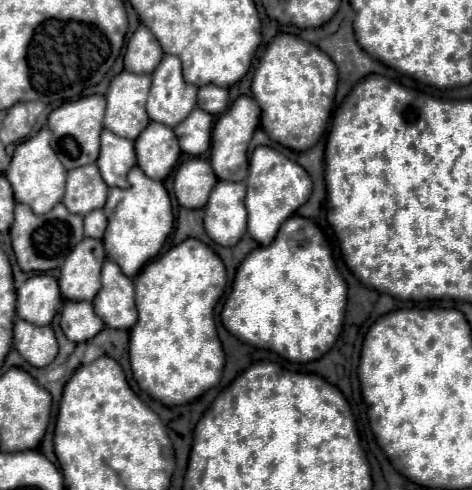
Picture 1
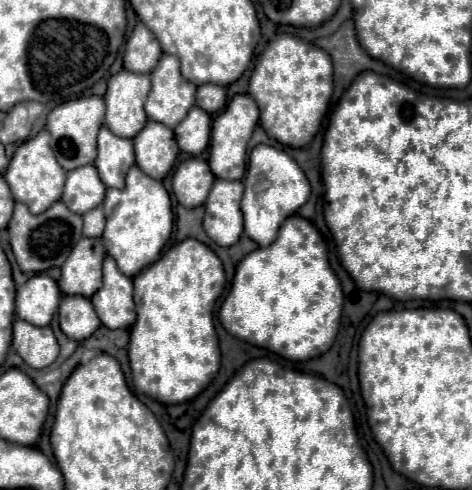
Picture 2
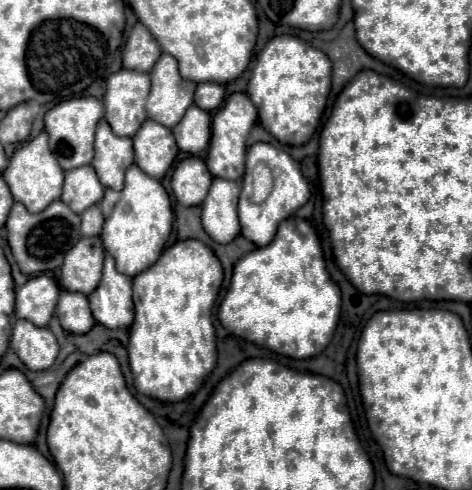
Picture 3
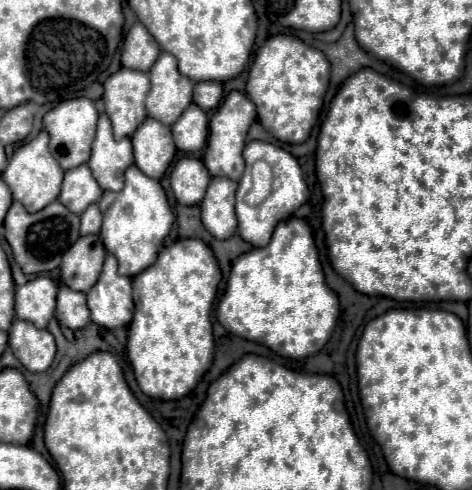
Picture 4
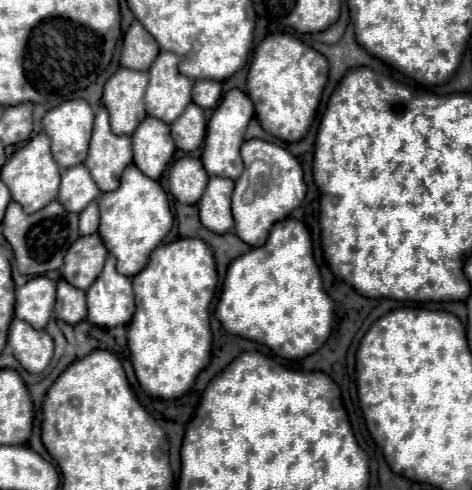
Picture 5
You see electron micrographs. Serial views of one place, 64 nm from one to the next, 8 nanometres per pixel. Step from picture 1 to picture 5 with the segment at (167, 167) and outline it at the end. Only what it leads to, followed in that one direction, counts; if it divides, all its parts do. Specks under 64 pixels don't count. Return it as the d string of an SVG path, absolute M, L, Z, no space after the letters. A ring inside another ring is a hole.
M146 116L132 134L134 164L152 180L158 180L174 154L174 140L168 124Z

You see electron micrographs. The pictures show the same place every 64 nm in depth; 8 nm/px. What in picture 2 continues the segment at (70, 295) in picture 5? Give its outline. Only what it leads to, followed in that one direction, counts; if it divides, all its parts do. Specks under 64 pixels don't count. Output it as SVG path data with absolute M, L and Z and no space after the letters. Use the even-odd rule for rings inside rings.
M62 296L58 306L58 320L62 332L72 340L84 340L100 326L100 320L84 296Z

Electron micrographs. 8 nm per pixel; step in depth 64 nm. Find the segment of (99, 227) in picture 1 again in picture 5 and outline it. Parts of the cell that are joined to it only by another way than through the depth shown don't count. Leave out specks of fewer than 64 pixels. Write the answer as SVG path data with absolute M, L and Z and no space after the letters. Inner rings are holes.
M90 202L84 212L80 212L80 234L92 234L98 228L98 204Z

